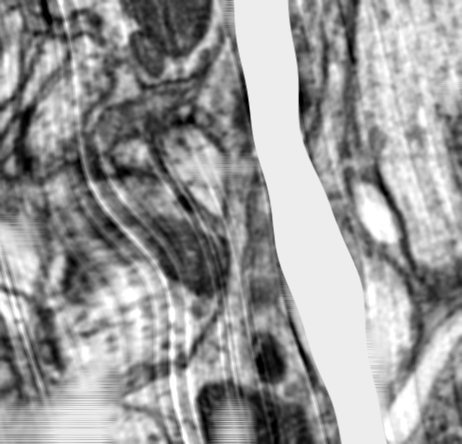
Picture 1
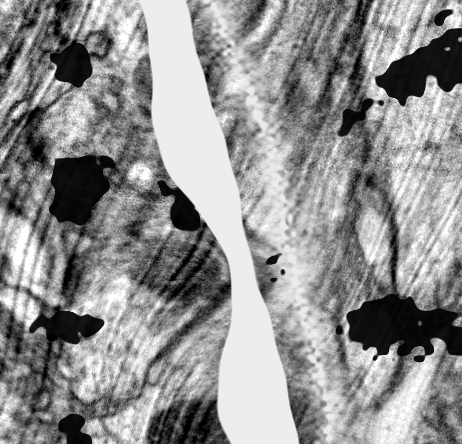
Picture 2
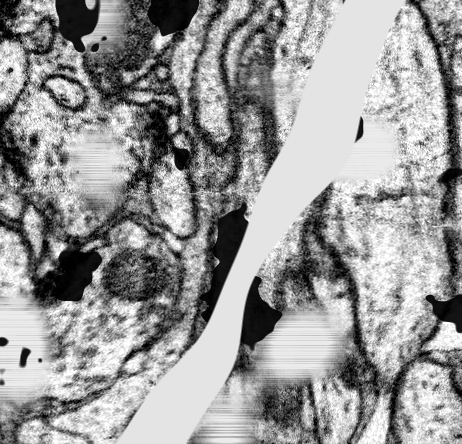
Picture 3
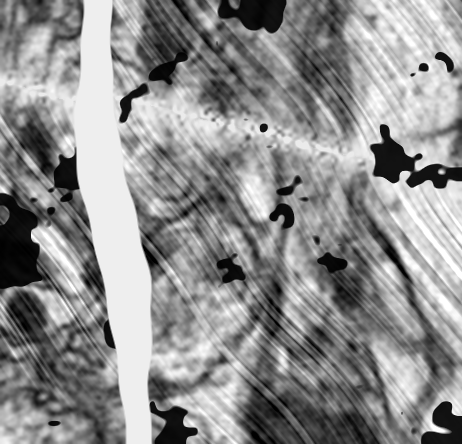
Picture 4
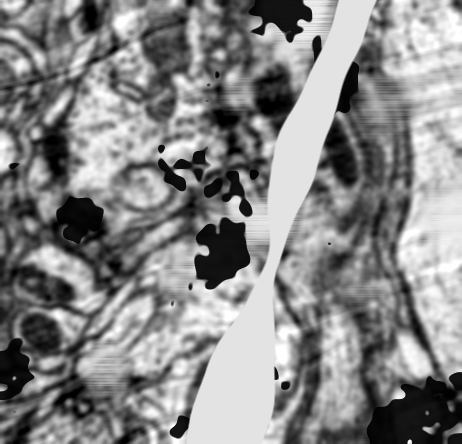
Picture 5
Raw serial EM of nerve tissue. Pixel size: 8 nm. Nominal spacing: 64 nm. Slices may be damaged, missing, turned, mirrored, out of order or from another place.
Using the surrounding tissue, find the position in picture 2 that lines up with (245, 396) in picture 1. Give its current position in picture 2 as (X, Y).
(197, 407)

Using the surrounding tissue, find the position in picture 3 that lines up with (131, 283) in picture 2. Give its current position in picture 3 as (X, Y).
(94, 294)

